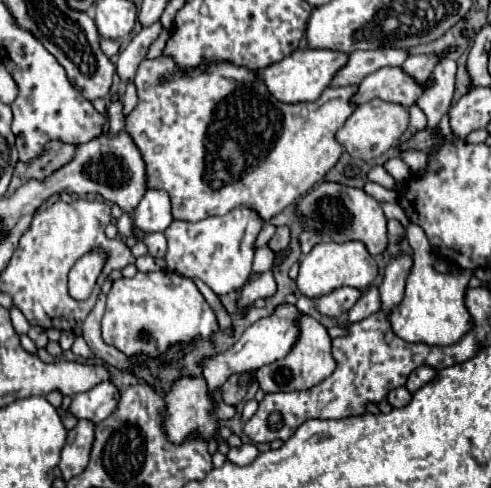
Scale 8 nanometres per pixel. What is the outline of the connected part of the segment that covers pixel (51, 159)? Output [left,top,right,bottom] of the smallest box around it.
[16,142,74,180]

